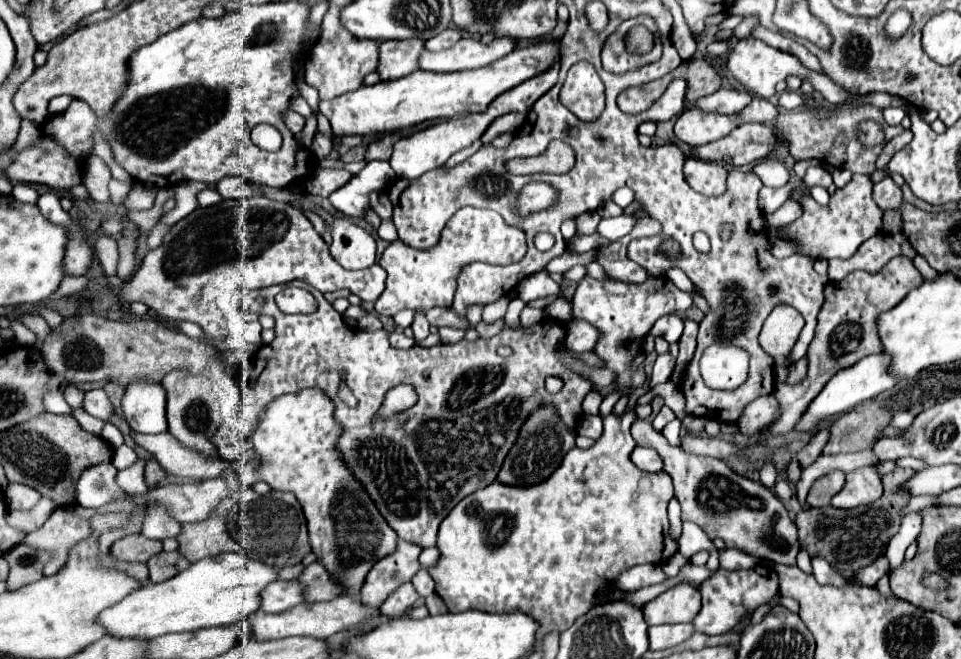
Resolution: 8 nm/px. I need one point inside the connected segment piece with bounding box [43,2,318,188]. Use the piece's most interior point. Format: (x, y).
(190, 101)

